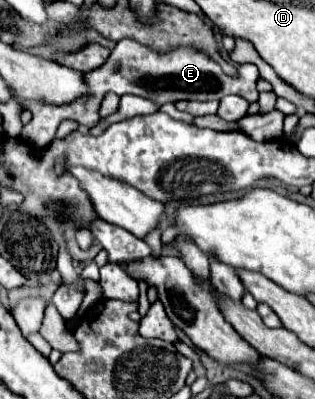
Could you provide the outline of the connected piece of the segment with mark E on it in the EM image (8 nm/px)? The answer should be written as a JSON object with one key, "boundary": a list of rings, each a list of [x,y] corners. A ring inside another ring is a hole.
{"boundary":[[[121,40],[111,52],[107,64],[101,70],[85,74],[85,78],[89,78],[89,86],[93,86],[93,94],[97,94],[97,98],[103,98],[107,92],[115,92],[117,96],[135,94],[157,104],[179,100],[221,100],[229,94],[237,94],[247,102],[257,102],[259,98],[259,92],[255,88],[259,70],[255,64],[241,64],[235,76],[227,76],[221,66],[217,66],[217,62],[213,62],[205,52],[193,46],[179,46],[171,52],[161,54],[145,44]],[[117,64],[121,68],[117,68]]]}

